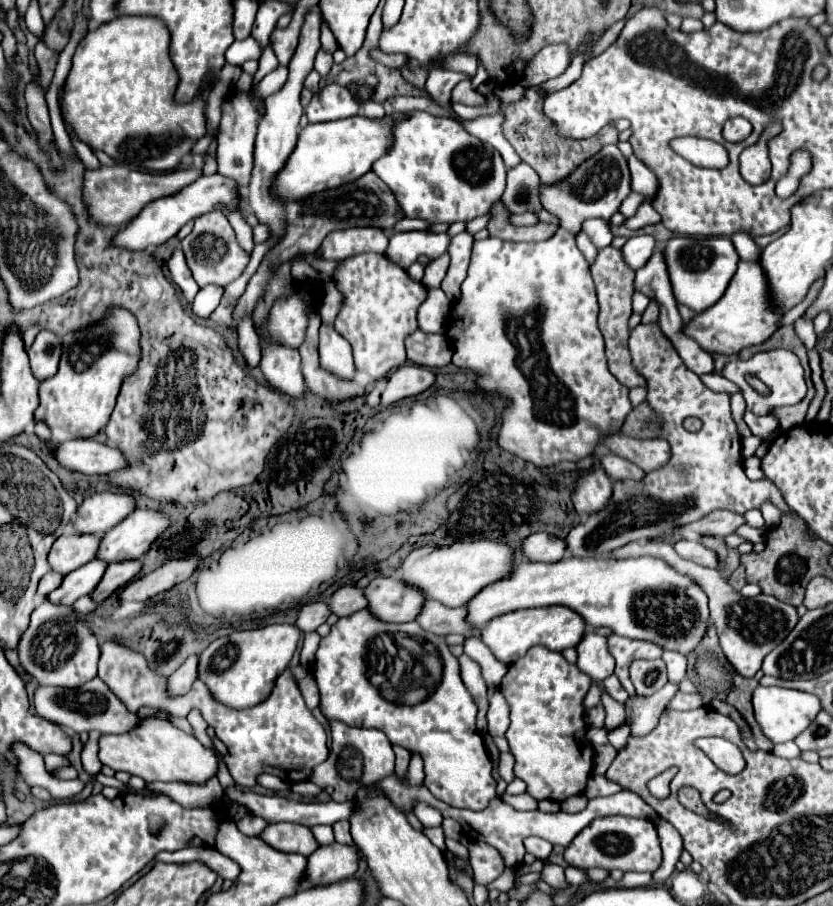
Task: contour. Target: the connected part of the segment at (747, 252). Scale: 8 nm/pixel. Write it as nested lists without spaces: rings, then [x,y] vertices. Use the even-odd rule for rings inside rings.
[[[739,230],[739,232],[731,234],[731,242],[737,248],[737,254],[739,254],[741,260],[759,260],[761,248],[755,244],[755,240],[753,240],[751,234]]]

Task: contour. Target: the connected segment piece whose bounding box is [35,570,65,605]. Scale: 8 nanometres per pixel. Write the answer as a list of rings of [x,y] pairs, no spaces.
[[[53,570],[47,572],[47,574],[41,578],[38,584],[37,592],[35,595],[36,604],[39,605],[47,594],[53,592],[55,588],[59,588],[59,586],[61,586],[61,582],[63,582],[63,578],[65,578],[65,576],[61,576],[61,574],[53,572]]]

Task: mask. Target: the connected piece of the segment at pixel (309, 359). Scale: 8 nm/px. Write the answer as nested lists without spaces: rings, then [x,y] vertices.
[[[311,308],[307,312],[307,332],[305,340],[299,346],[301,354],[301,372],[305,378],[305,386],[325,398],[325,400],[345,400],[345,398],[355,398],[359,394],[365,394],[365,388],[359,386],[355,380],[343,380],[329,370],[321,368],[319,364],[319,354],[317,354],[317,334],[321,326],[321,316],[317,308]]]

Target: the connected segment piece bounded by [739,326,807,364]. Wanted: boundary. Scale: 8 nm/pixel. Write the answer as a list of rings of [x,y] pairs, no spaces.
[[[783,326],[783,328],[779,328],[769,340],[763,343],[763,346],[745,348],[745,350],[739,352],[739,356],[741,356],[741,360],[747,360],[747,358],[751,358],[751,356],[757,354],[757,352],[775,350],[775,348],[791,350],[791,352],[795,352],[795,354],[801,358],[803,364],[807,364],[807,350],[805,350],[803,342],[799,340],[799,336],[795,334],[793,326]]]

